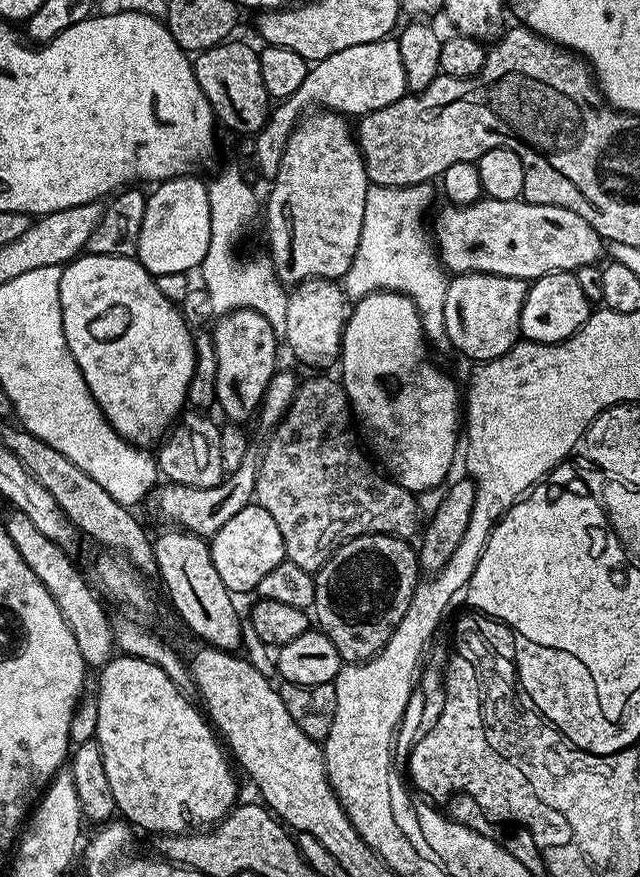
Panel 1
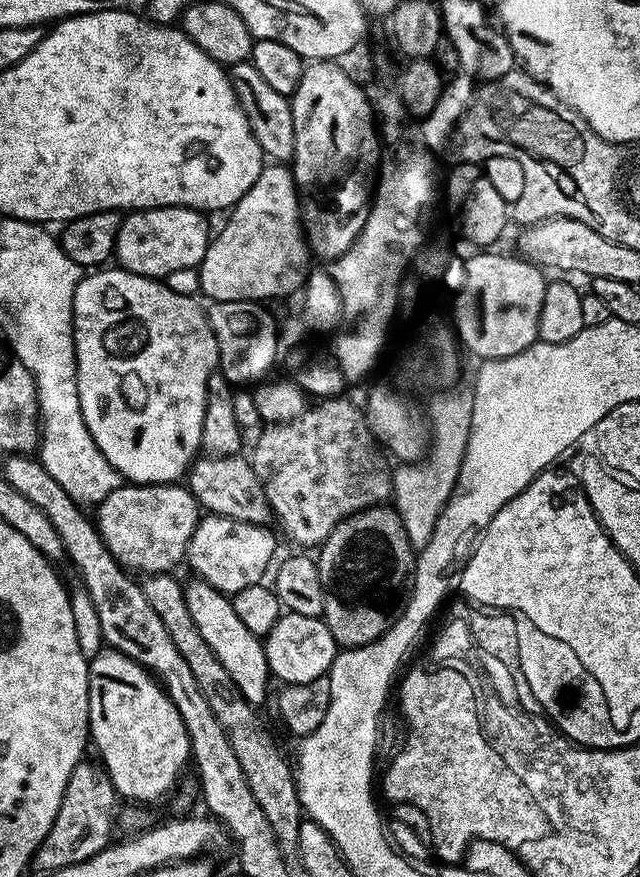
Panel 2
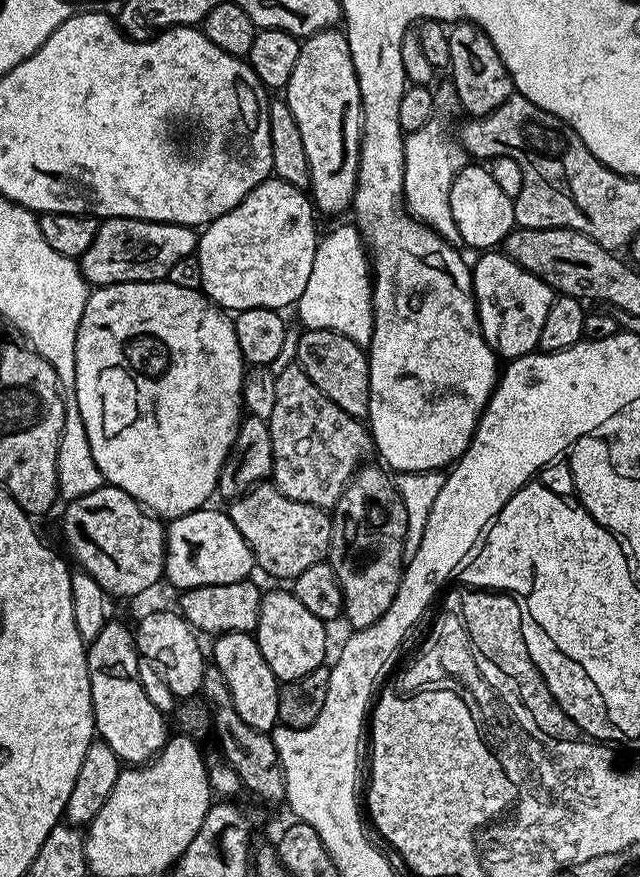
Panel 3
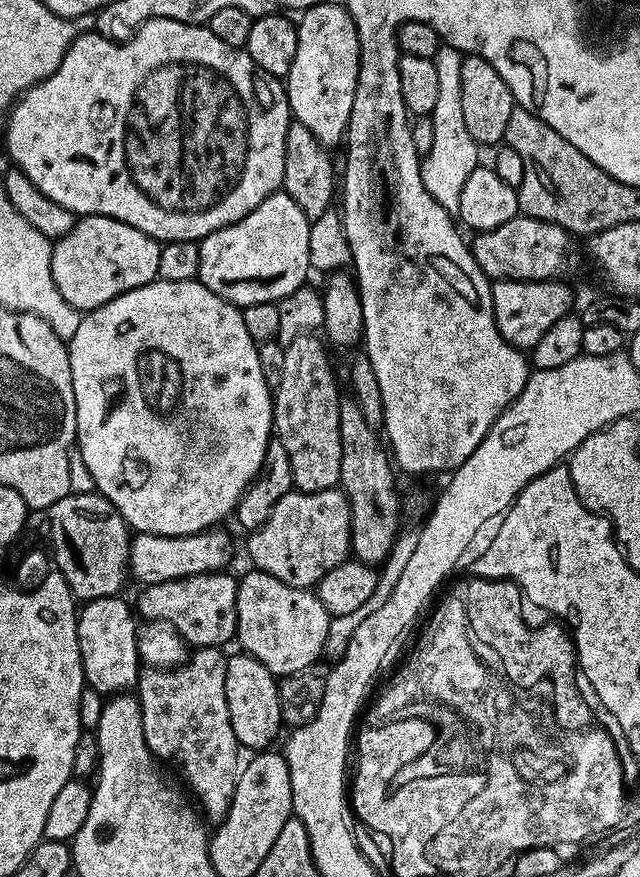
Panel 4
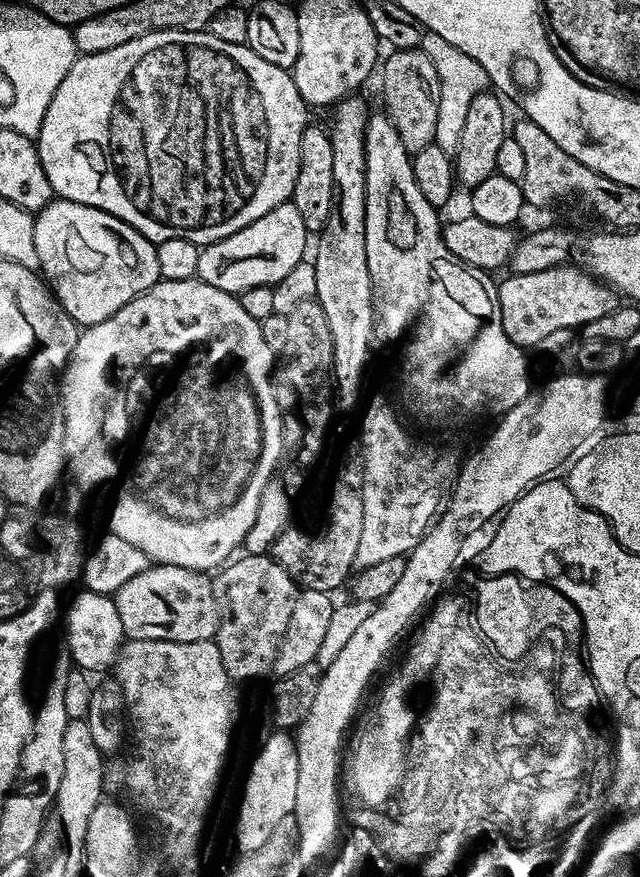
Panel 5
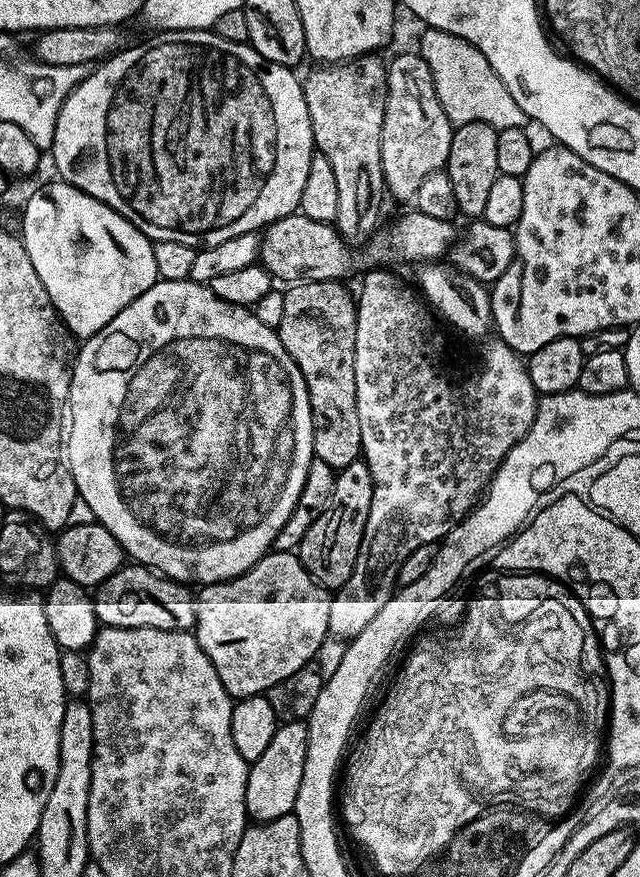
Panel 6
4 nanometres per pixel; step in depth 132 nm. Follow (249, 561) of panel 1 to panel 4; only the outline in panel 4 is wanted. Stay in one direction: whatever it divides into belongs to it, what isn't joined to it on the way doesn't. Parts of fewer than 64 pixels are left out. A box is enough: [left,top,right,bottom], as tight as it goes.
[128,527,232,586]

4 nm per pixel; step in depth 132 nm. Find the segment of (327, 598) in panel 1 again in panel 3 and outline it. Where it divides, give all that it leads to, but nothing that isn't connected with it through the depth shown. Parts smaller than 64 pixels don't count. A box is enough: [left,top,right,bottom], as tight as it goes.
[326,463,406,630]

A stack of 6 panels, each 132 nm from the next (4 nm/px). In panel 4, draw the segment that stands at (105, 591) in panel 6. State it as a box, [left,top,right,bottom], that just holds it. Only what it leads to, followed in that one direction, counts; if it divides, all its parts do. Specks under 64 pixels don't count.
[138,571,237,648]

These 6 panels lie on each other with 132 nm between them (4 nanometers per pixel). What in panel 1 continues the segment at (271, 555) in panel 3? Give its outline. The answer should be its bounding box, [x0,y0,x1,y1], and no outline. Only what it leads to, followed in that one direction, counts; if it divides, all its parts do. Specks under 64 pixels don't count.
[154,411,225,488]

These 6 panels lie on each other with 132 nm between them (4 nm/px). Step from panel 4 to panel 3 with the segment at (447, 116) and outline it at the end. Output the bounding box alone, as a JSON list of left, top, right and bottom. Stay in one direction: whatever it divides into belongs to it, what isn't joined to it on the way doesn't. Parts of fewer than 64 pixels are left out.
[404,118,466,245]

